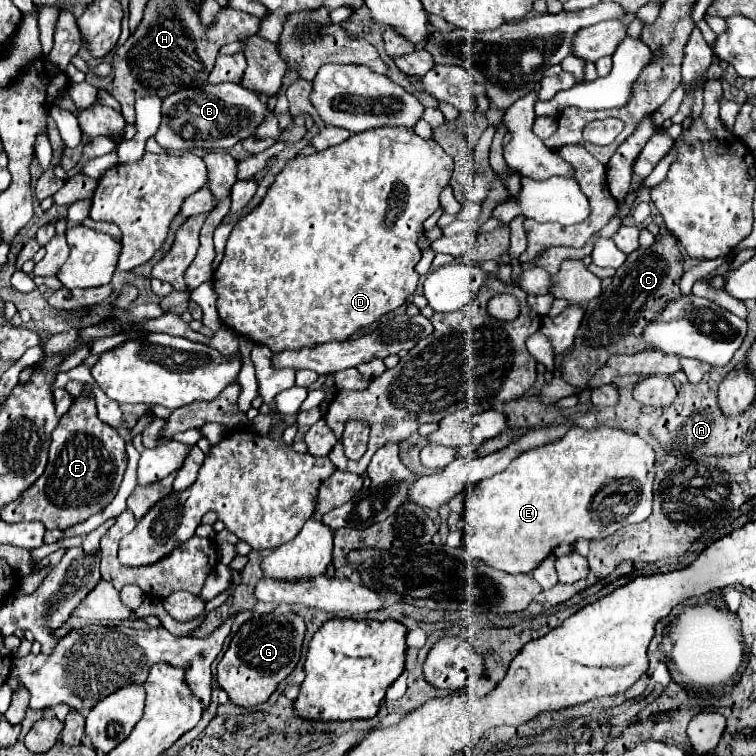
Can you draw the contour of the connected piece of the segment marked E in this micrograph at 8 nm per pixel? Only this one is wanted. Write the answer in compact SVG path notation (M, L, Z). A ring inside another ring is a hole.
M579 426L553 444L533 448L517 456L507 470L477 482L464 499L463 548L475 560L509 574L533 572L561 542L573 544L579 538L599 540L615 534L619 528L643 522L651 514L651 486L655 476L655 452L639 438L621 428L601 426L583 430Z

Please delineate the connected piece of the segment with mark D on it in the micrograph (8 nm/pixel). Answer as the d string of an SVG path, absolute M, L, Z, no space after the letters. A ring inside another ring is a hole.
M375 128L363 134L353 134L345 142L331 146L323 152L315 152L305 158L293 158L285 164L281 174L269 186L261 204L245 216L227 238L225 256L213 274L213 290L217 294L217 312L223 326L231 328L237 336L251 338L255 344L271 348L271 352L283 352L283 348L313 348L315 344L325 344L327 340L347 340L357 330L373 324L383 314L397 310L415 292L419 274L415 272L421 260L421 250L417 246L423 234L423 222L439 208L439 194L445 184L449 184L453 172L453 160L443 152L435 140L423 140L409 128Z

